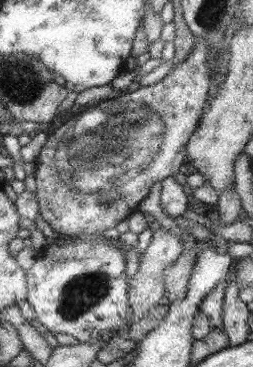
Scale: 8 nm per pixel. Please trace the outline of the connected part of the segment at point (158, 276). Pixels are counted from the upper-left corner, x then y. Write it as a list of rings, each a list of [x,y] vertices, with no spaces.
[[[156,226],[156,227],[153,228],[152,240],[149,243],[149,245],[148,245],[147,249],[145,250],[145,252],[143,254],[141,254],[141,256],[140,256],[140,262],[139,262],[138,272],[135,275],[133,275],[133,277],[131,277],[129,299],[130,299],[130,306],[133,307],[133,314],[130,316],[130,324],[129,324],[129,326],[125,326],[125,328],[121,328],[121,330],[119,330],[119,332],[115,332],[115,334],[125,333],[125,331],[128,330],[128,328],[130,327],[130,325],[132,325],[132,324],[134,325],[136,322],[139,322],[139,320],[141,320],[141,318],[143,318],[143,316],[145,316],[145,314],[147,314],[147,312],[149,312],[149,310],[151,310],[151,308],[153,308],[153,306],[155,306],[157,303],[159,303],[159,301],[161,300],[161,298],[163,298],[164,293],[166,292],[166,286],[164,285],[164,280],[163,280],[164,270],[167,270],[172,264],[175,264],[175,261],[178,260],[178,258],[181,256],[181,254],[182,254],[182,245],[181,245],[179,239],[177,239],[175,237],[175,235],[173,235],[173,233],[170,232],[170,230],[163,230],[163,227],[160,227],[160,226]]]

